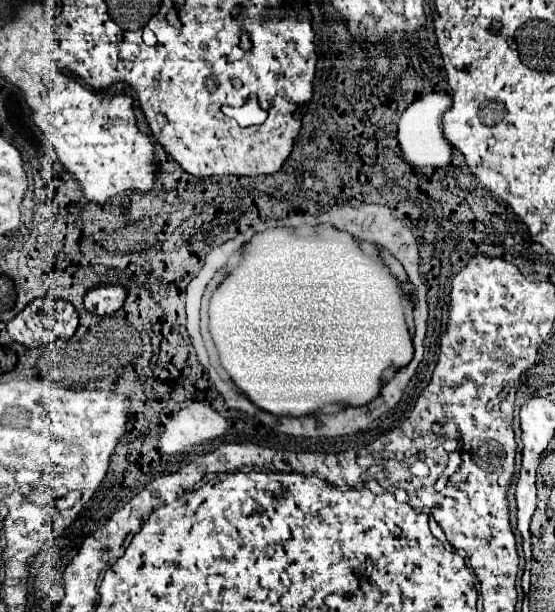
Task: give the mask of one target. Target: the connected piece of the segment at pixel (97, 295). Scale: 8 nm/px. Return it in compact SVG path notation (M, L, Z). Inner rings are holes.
M103 284L87 292L85 310L97 316L113 316L125 302L125 288L119 284Z

